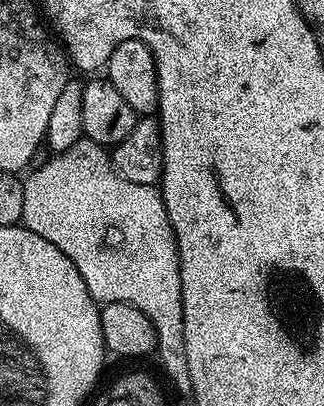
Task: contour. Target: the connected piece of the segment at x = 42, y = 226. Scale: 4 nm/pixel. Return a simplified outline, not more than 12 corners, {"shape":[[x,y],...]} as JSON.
{"shape":[[86,139],[32,168],[22,224],[129,303],[190,390],[162,192]]}

